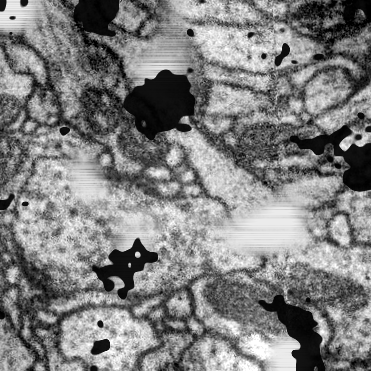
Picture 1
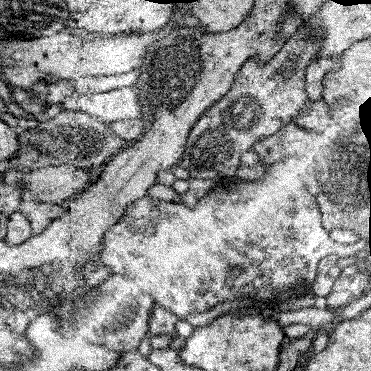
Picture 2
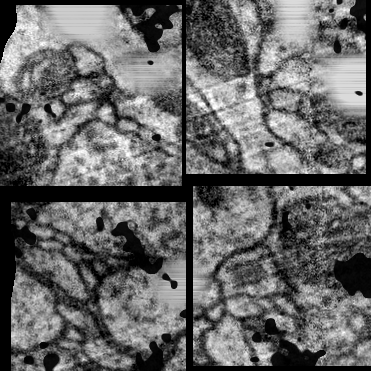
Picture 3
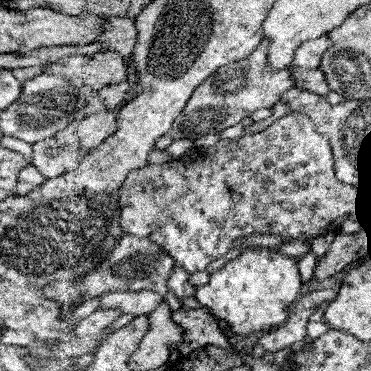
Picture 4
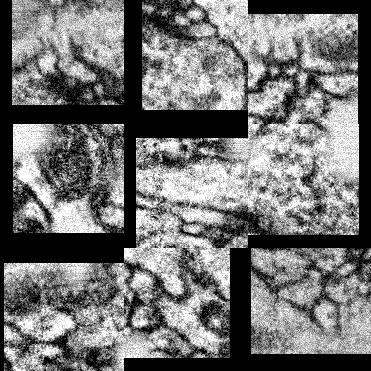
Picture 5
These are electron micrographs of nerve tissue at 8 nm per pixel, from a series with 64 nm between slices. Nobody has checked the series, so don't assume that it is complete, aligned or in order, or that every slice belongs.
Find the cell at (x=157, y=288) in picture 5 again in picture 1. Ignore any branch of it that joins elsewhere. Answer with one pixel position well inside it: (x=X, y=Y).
(x=23, y=59)

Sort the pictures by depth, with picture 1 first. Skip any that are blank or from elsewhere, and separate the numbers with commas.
1, 2, 5, 4, 3

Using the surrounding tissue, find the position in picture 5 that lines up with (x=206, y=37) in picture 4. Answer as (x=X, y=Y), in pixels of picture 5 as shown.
(x=38, y=157)

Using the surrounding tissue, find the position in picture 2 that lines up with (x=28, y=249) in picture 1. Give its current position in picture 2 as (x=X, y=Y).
(x=312, y=263)

